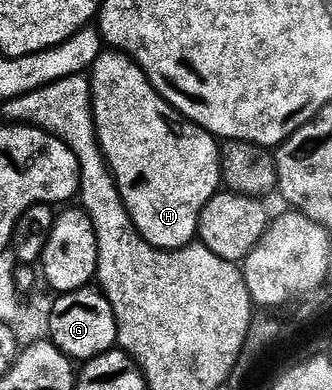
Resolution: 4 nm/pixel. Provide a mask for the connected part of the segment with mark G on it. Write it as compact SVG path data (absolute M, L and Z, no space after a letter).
M87 286L75 292L64 292L54 300L50 310L49 339L65 356L75 362L85 362L105 352L115 351L118 343L116 314L105 292Z

